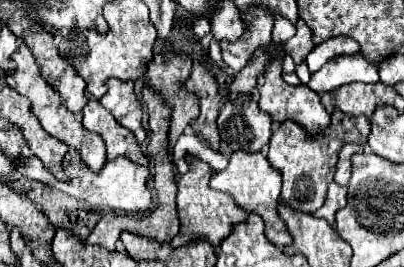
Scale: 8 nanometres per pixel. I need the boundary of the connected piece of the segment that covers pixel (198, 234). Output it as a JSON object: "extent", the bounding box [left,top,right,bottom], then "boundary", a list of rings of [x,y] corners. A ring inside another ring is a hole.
{"extent":[171,158,247,250],"boundary":[[[189,158],[189,172],[183,174],[177,180],[177,210],[179,210],[179,220],[181,220],[181,230],[179,234],[171,240],[171,248],[179,248],[183,244],[189,242],[199,242],[205,240],[209,242],[215,250],[219,248],[219,244],[227,238],[227,234],[233,232],[233,226],[237,226],[239,222],[247,220],[247,212],[241,210],[233,198],[229,198],[227,194],[221,194],[217,190],[209,188],[209,178],[211,178],[211,168],[197,160],[197,158]]]}

